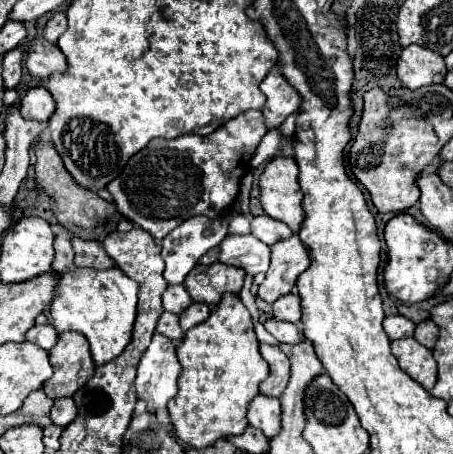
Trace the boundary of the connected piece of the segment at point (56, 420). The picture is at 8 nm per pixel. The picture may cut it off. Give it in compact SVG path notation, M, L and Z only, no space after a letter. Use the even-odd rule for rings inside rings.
M59 398L51 408L51 422L57 426L67 426L77 416L77 406L73 398Z

